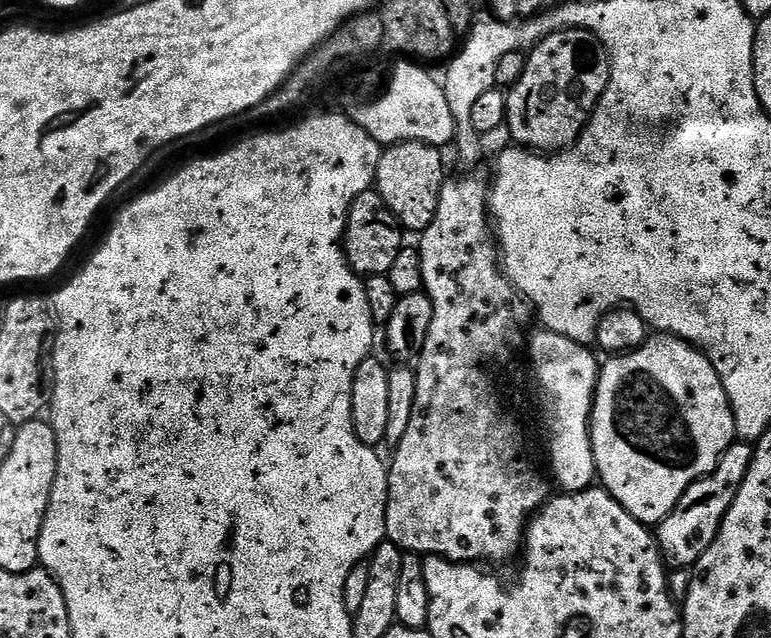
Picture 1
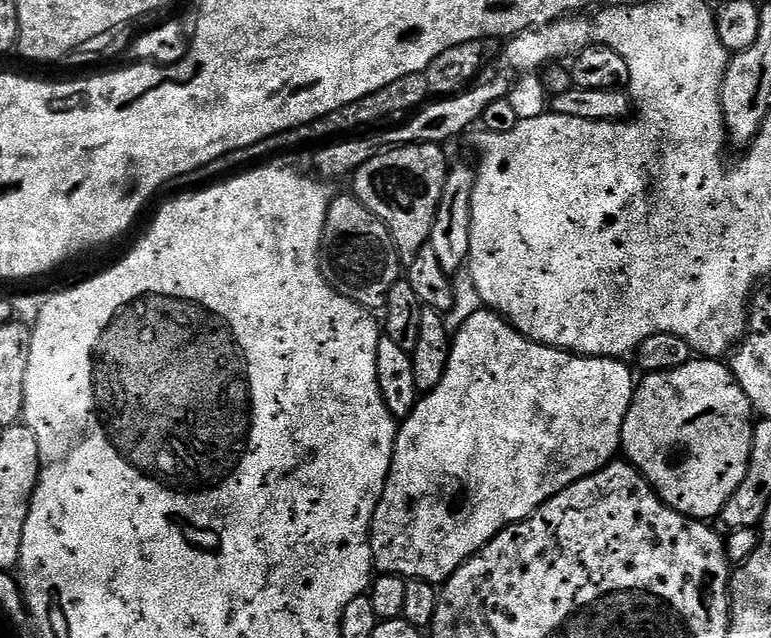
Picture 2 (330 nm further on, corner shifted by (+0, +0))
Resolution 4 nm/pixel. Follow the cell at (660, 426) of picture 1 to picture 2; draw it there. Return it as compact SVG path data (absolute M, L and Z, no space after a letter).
M693 358L688 363L678 366L669 372L649 372L643 377L644 381L635 385L630 402L630 410L626 410L626 422L622 422L622 434L620 435L620 447L622 456L627 463L632 464L648 480L648 484L662 497L664 503L670 505L676 512L684 516L690 516L693 520L712 522L719 517L720 512L730 502L730 494L742 486L742 478L746 478L746 470L750 462L750 450L752 449L752 430L754 427L754 413L752 404L746 398L742 386L732 377L732 369L727 363L716 358Z

